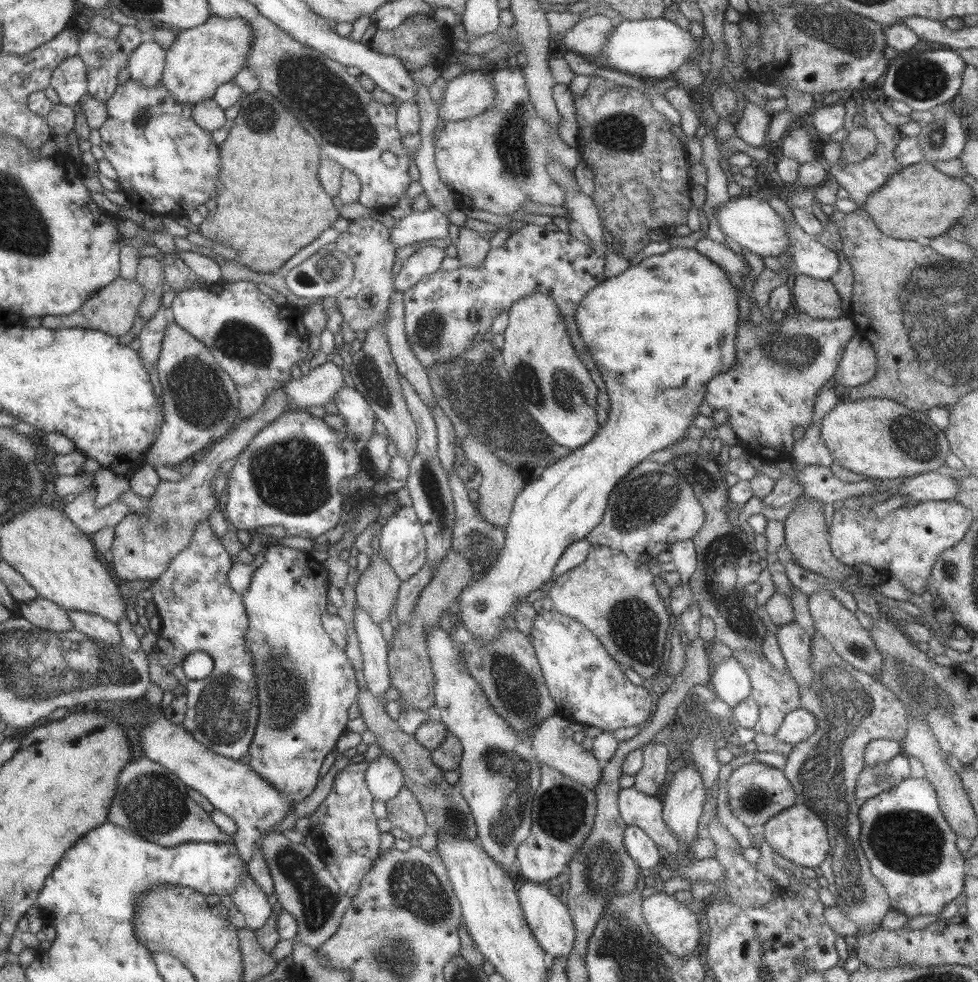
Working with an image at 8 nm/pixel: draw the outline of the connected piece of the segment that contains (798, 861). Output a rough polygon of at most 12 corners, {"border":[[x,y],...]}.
{"border":[[795,804],[764,823],[764,839],[799,868],[830,852],[823,820]]}

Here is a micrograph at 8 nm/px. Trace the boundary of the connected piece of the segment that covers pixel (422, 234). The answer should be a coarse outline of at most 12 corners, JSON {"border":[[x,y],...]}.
{"border":[[435,208],[394,219],[396,249],[445,238],[447,216]]}

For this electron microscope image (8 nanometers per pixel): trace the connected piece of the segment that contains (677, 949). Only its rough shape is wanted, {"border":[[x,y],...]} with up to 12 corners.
{"border":[[673,895],[641,902],[643,921],[673,956],[694,954],[699,913]]}

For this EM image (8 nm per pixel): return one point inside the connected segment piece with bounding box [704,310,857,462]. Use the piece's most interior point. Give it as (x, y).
(780, 367)

